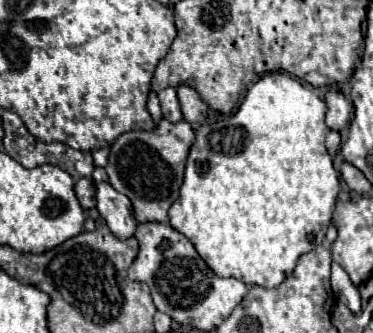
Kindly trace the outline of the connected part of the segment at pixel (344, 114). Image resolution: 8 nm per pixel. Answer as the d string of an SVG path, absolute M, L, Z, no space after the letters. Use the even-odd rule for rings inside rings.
M337 88L327 90L325 102L327 102L327 108L329 108L327 126L333 128L333 130L343 130L343 126L349 122L349 116L351 116L351 102Z

